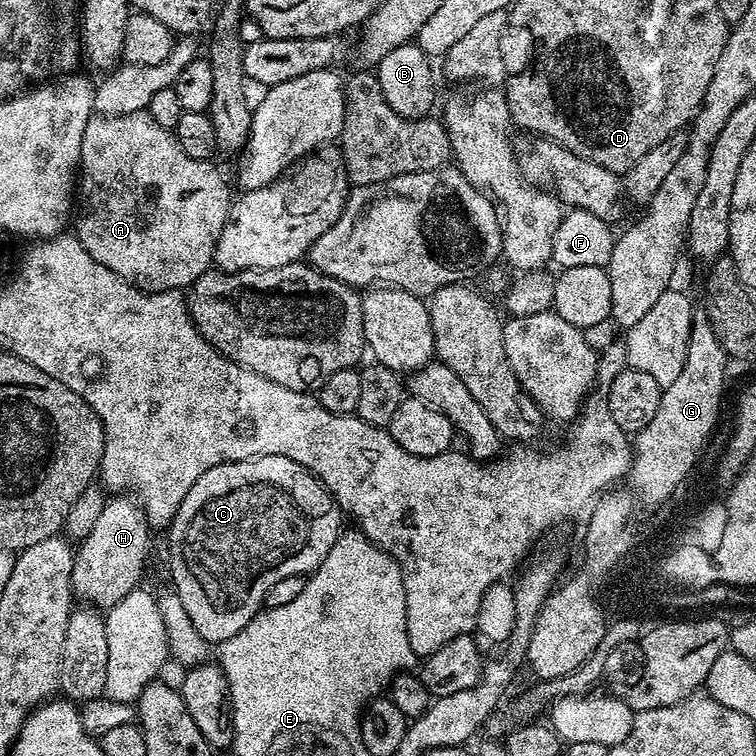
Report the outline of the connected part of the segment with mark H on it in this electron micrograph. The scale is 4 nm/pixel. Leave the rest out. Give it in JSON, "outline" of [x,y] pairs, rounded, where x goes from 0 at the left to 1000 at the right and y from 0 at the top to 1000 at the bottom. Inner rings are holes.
{"outline":[[[148,659],[139,665],[119,706],[104,716],[99,726],[95,780],[107,795],[134,807],[149,804],[167,786],[181,782],[190,739],[196,735],[196,689],[181,663],[175,659]]]}

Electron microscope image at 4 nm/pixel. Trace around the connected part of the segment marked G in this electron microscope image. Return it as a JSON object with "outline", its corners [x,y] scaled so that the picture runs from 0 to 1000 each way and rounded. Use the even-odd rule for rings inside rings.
{"outline":[[[930,410],[917,411],[910,467],[902,495],[897,495],[897,500],[892,500],[892,505],[886,505],[874,517],[865,553],[860,553],[856,565],[839,577],[841,594],[836,598],[833,634],[840,640],[847,640],[848,651],[852,651],[857,661],[873,661],[894,640],[894,635],[915,611],[931,573],[940,566],[947,530],[960,524],[960,519],[952,513],[956,464],[956,458],[939,431],[937,417]]]}

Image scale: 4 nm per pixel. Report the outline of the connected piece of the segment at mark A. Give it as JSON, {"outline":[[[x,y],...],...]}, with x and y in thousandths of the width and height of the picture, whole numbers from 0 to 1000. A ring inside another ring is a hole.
{"outline":[[[194,146],[160,153],[123,152],[108,177],[108,198],[103,224],[103,279],[98,286],[101,316],[123,341],[135,347],[135,352],[140,352],[140,357],[151,357],[156,368],[161,368],[168,376],[175,376],[180,381],[187,381],[189,386],[231,386],[253,381],[254,374],[265,364],[282,353],[286,321],[294,310],[294,299],[299,299],[302,292],[304,258],[302,259],[302,249],[296,245],[296,238],[283,218],[280,212],[251,209],[251,204],[246,204],[246,198],[235,193],[231,179],[224,171],[209,167],[209,161],[204,161],[204,156]]]}

